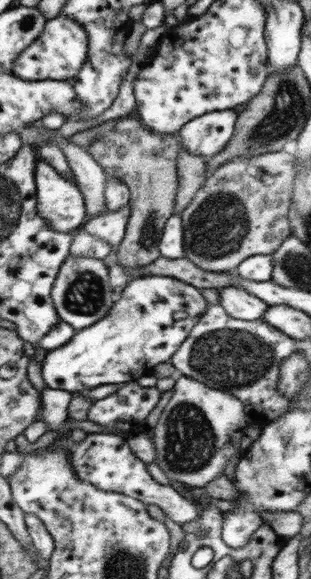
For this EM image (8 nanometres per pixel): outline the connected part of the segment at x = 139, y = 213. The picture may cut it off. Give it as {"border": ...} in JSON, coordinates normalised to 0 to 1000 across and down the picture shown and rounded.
{"border":[[[392,202],[373,207],[360,223],[341,225],[305,240],[277,261],[334,290],[347,307],[376,306],[415,323],[415,382],[392,420],[373,430],[376,454],[392,461],[444,465],[514,444],[511,420],[537,378],[556,371],[576,306],[569,297],[569,261],[579,240],[569,233],[505,231],[463,219],[450,206]]]}

